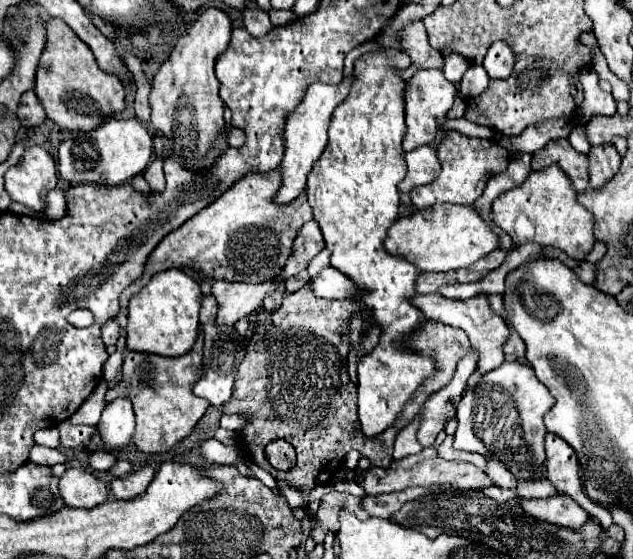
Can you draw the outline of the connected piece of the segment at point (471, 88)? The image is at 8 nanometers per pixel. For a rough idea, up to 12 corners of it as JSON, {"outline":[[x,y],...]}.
{"outline":[[472,64],[462,78],[462,98],[478,96],[490,82],[484,66]]}

